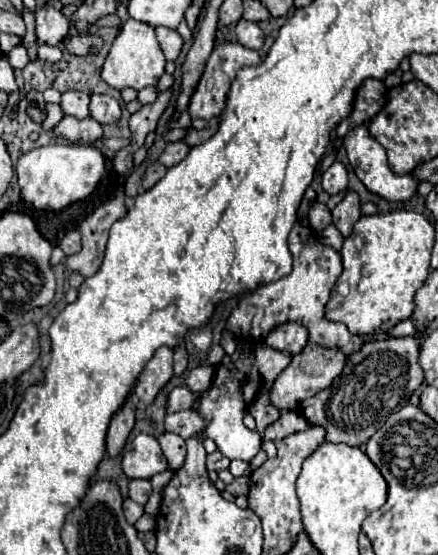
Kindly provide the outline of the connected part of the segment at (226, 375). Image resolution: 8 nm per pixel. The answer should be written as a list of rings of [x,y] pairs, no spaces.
[[[237,350],[233,356],[223,356],[215,372],[213,386],[205,392],[205,400],[201,400],[199,412],[201,416],[209,416],[209,426],[205,428],[205,436],[213,438],[219,452],[223,452],[229,460],[237,460],[237,458],[251,460],[261,448],[261,436],[243,424],[243,414],[257,398],[261,384],[263,380],[255,368],[253,354]]]

